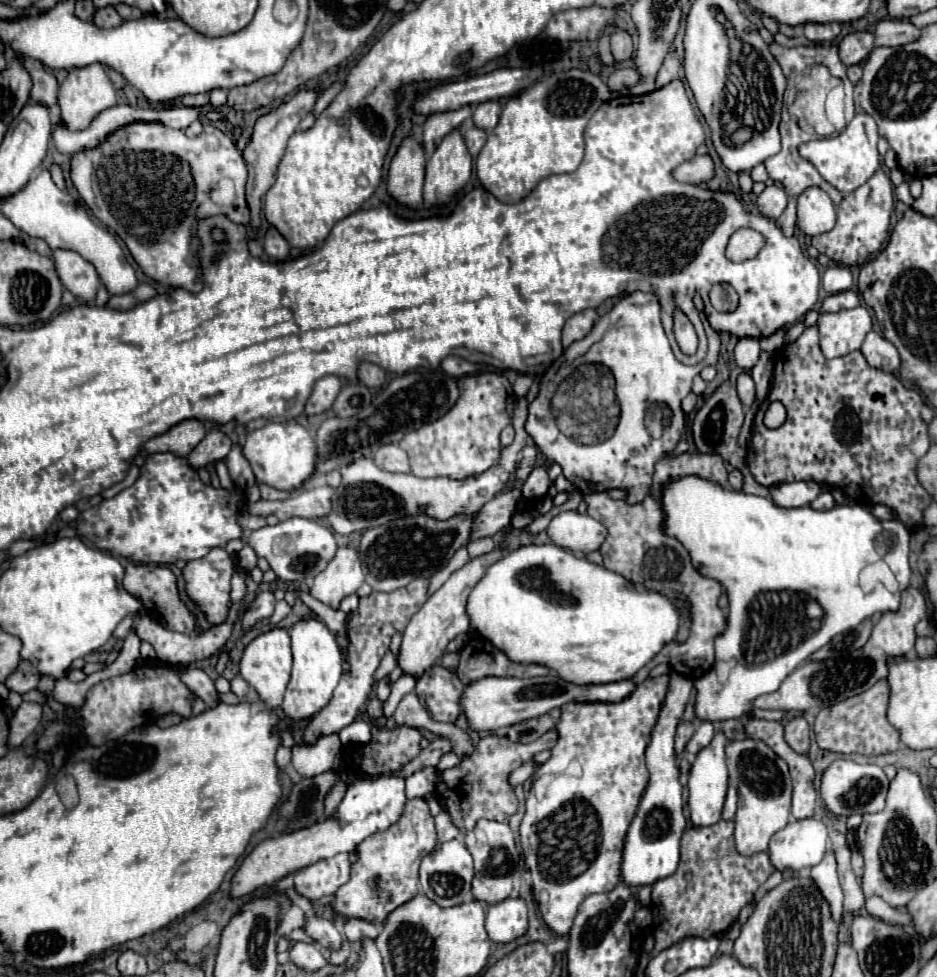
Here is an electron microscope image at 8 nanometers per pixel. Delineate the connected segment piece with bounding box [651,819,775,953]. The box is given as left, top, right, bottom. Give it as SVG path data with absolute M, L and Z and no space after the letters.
M717 821L715 825L709 827L691 827L683 833L681 837L681 861L677 871L661 879L653 885L653 903L651 903L651 913L653 913L653 935L655 935L655 951L659 953L661 949L667 949L669 945L681 941L683 937L689 935L719 935L729 929L733 921L737 921L739 911L753 901L753 893L757 891L759 885L763 885L769 875L773 873L773 865L769 863L767 853L755 853L751 857L739 855L735 851L733 843L733 821Z

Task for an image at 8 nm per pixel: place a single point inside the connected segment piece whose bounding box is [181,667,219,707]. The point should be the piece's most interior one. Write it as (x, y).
(200, 683)

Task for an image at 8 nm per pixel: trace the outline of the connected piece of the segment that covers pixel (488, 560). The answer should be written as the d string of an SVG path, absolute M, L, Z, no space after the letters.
M495 549L491 553L485 553L481 557L471 559L465 567L461 567L459 571L455 571L439 591L435 591L425 605L411 617L409 625L403 631L403 641L399 647L399 655L397 655L397 665L401 667L403 675L411 675L415 679L419 679L429 667L437 665L447 649L447 643L451 639L455 639L461 633L467 633L471 623L469 623L469 615L465 611L467 605L467 597L473 589L473 585L477 585L477 581L483 577L485 569L489 565L493 565L493 561L501 559L501 549Z

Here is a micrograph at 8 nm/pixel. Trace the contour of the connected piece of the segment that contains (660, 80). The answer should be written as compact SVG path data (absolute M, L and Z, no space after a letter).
M671 45L671 49L669 49L669 55L665 57L665 63L663 63L663 67L661 67L659 75L657 75L657 83L655 83L655 87L667 85L667 83L669 83L673 77L677 77L677 73L679 73L679 67L681 67L681 63L679 63L677 51L675 51L675 47Z

